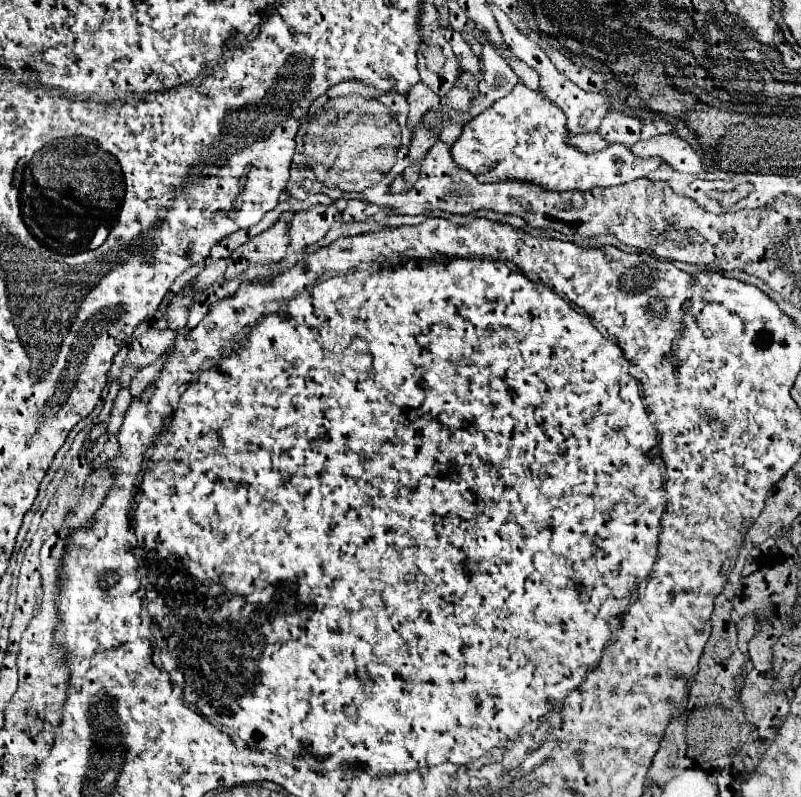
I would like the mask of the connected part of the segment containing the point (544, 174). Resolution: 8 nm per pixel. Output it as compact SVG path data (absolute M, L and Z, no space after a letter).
M516 84L508 96L494 102L462 128L450 146L450 154L460 170L474 174L482 184L518 180L550 192L626 184L644 178L662 164L660 158L636 158L630 148L622 144L612 144L594 154L580 154L580 150L568 146L568 136L564 112L546 100L540 90Z

